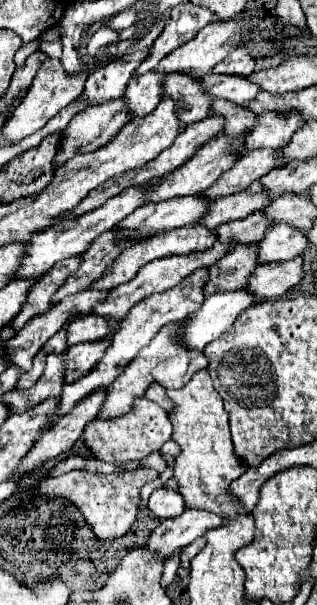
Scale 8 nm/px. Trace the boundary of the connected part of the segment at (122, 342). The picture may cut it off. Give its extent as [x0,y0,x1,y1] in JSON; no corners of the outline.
[57,269,207,417]

